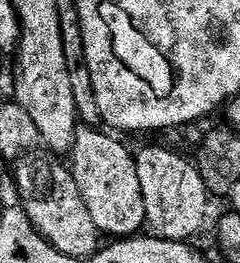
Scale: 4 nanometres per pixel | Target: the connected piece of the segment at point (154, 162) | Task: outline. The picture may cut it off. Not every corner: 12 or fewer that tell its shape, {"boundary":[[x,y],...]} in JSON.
{"boundary":[[148,146],[136,154],[147,225],[192,240],[210,195],[191,161]]}

